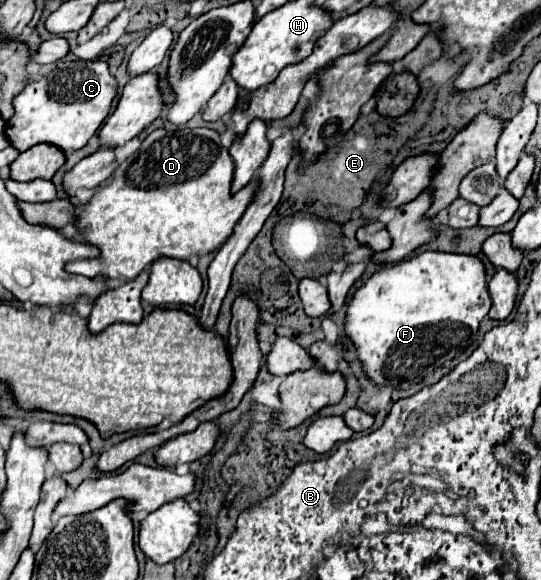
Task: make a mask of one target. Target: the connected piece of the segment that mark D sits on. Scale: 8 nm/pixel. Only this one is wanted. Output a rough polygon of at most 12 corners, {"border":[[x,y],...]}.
{"border":[[155,129],[75,225],[67,271],[219,249],[255,197],[213,129]]}

